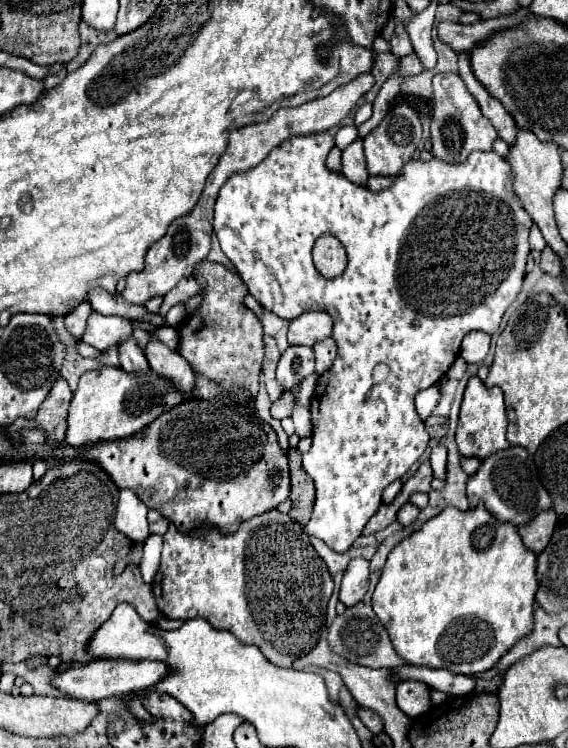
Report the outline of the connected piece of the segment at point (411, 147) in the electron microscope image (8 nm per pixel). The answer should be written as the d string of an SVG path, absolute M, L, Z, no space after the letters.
M401 104L393 108L385 120L369 134L363 138L363 150L365 150L365 162L367 162L367 172L369 176L395 176L405 162L411 160L417 144L421 140L421 122L413 108L407 104Z

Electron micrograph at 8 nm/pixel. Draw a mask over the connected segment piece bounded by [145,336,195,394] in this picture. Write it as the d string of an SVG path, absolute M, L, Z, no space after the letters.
M153 336L153 338L149 338L149 342L145 346L145 358L153 372L175 382L185 394L193 392L195 374L193 374L189 362L177 350L167 348L163 342L159 342Z

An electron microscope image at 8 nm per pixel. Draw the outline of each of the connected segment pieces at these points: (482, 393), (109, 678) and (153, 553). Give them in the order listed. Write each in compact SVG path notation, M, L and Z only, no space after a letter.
M471 376L461 404L455 442L461 456L471 456L479 460L485 460L497 450L509 448L509 442L505 442L505 402L501 388L485 388L477 376Z
M95 660L89 664L83 664L81 668L67 668L63 672L55 672L51 678L51 684L59 688L63 694L71 698L81 698L87 702L97 702L109 696L123 696L133 690L143 690L149 686L155 686L169 674L169 666L165 662L155 660Z
M151 534L145 540L145 552L143 552L143 558L141 558L139 568L141 568L143 580L147 584L153 582L153 576L159 570L159 564L161 564L161 546L163 546L163 538L157 536L157 534Z

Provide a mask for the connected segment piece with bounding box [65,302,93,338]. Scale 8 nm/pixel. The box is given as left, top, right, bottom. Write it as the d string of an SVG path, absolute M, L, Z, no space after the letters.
M87 302L79 304L73 312L69 312L69 314L65 316L65 328L67 328L75 338L79 338L79 336L83 334L83 330L85 330L85 322L87 322L87 316L89 316L91 312L93 312L93 310L91 310L91 306L89 306Z

